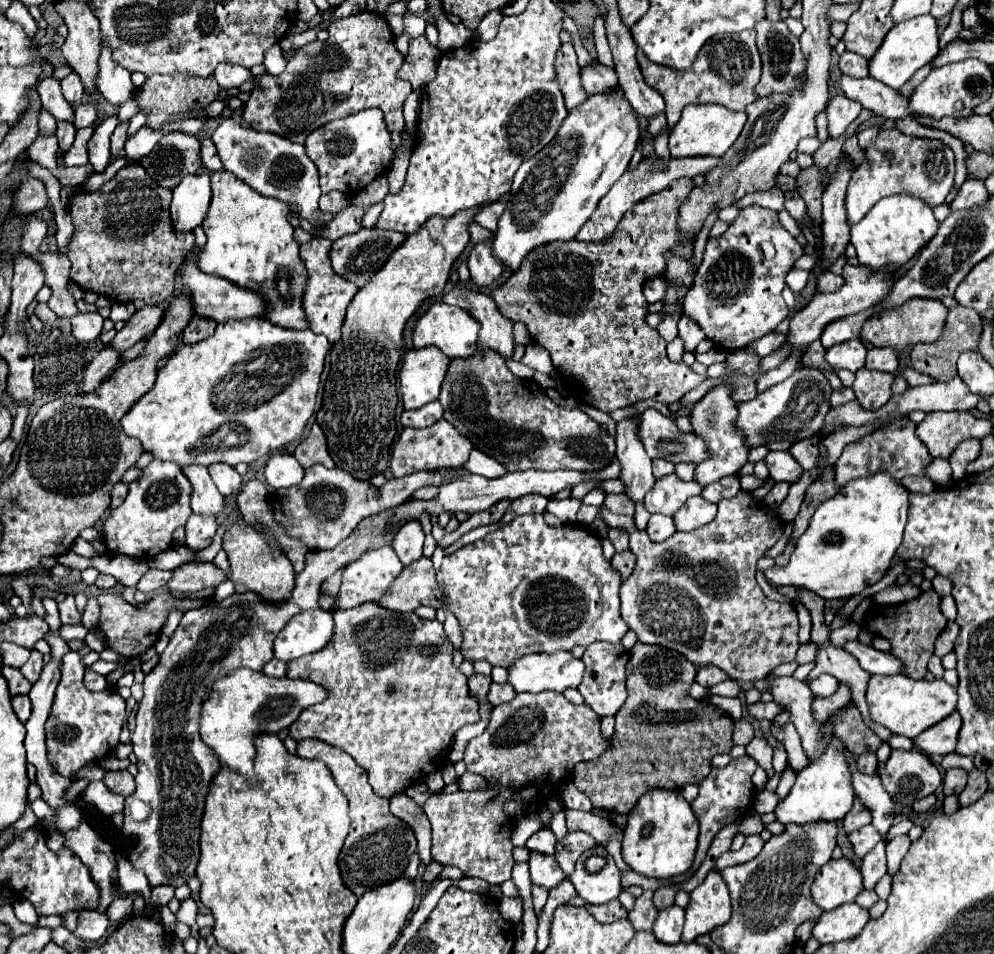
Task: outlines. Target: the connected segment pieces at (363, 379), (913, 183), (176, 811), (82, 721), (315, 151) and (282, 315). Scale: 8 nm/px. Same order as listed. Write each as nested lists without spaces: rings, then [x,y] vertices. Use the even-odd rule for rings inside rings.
[[[478,208],[456,212],[450,218],[430,216],[422,228],[406,236],[390,260],[358,290],[342,326],[342,340],[332,344],[330,374],[324,384],[324,402],[316,418],[326,434],[328,450],[338,468],[358,480],[370,480],[388,468],[390,446],[396,436],[396,366],[400,362],[402,332],[418,306],[442,294],[450,268],[470,242],[468,224]]]
[[[898,128],[880,130],[878,138],[864,150],[862,164],[854,170],[846,190],[848,224],[858,224],[866,212],[884,196],[908,194],[924,200],[928,206],[944,204],[954,184],[954,152],[940,140],[902,134]]]
[[[384,512],[362,520],[336,548],[308,552],[306,568],[296,576],[292,598],[278,608],[262,604],[258,596],[248,592],[232,594],[222,602],[210,602],[182,616],[158,664],[144,678],[144,698],[138,704],[136,730],[132,732],[138,758],[138,788],[126,798],[122,836],[128,846],[128,860],[134,868],[144,870],[150,886],[170,884],[178,888],[196,872],[204,802],[210,782],[218,772],[218,760],[214,760],[214,754],[202,744],[198,734],[200,710],[212,684],[226,676],[228,670],[262,670],[274,658],[274,638],[286,622],[304,610],[318,608],[320,586],[330,574],[358,560],[366,550],[392,542],[392,534],[382,536],[382,520],[386,520]]]
[[[68,652],[62,658],[60,670],[62,678],[54,696],[50,716],[46,720],[46,752],[48,762],[54,766],[54,770],[64,778],[72,778],[72,774],[76,774],[82,766],[100,762],[104,756],[114,752],[114,748],[118,746],[126,704],[117,690],[90,692],[84,686],[84,664],[78,652]]]
[[[368,108],[356,112],[354,116],[346,116],[342,120],[332,120],[326,128],[314,130],[306,138],[306,154],[316,164],[320,174],[320,188],[322,194],[332,190],[340,192],[354,192],[358,194],[364,186],[368,186],[374,178],[386,174],[392,162],[392,138],[382,120],[382,112],[378,108]],[[360,188],[360,190],[354,190]]]
[[[226,170],[212,172],[210,184],[212,202],[206,224],[202,226],[208,242],[198,256],[198,268],[260,294],[266,302],[264,318],[272,324],[288,330],[310,328],[302,308],[308,272],[298,256],[294,228],[288,222],[288,216],[294,216],[294,212],[280,200],[258,196],[258,192],[248,184],[238,182],[238,178],[230,176]]]

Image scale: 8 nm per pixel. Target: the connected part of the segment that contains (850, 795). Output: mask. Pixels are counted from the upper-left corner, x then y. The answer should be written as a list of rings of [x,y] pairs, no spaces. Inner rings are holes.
[[[832,738],[824,754],[814,760],[814,764],[808,764],[802,772],[796,776],[796,784],[786,800],[782,800],[776,806],[776,818],[782,824],[808,824],[814,820],[842,820],[846,812],[852,808],[854,802],[854,788],[852,788],[852,776],[850,766],[844,756],[846,746],[840,738]]]

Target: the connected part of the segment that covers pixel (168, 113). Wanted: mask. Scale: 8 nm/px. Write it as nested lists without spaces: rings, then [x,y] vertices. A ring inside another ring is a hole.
[[[174,72],[174,74],[154,74],[148,76],[146,82],[134,92],[134,100],[140,108],[140,112],[146,112],[146,128],[158,128],[170,120],[178,120],[188,112],[202,112],[210,102],[218,98],[220,86],[214,76],[208,78],[194,78],[188,72]]]

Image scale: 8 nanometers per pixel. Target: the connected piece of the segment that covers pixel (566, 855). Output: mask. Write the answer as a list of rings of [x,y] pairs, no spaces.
[[[568,832],[562,840],[558,840],[556,844],[556,862],[560,864],[562,872],[566,876],[570,876],[570,872],[574,872],[574,864],[578,860],[578,856],[590,848],[596,846],[596,840],[586,834],[586,832]]]

